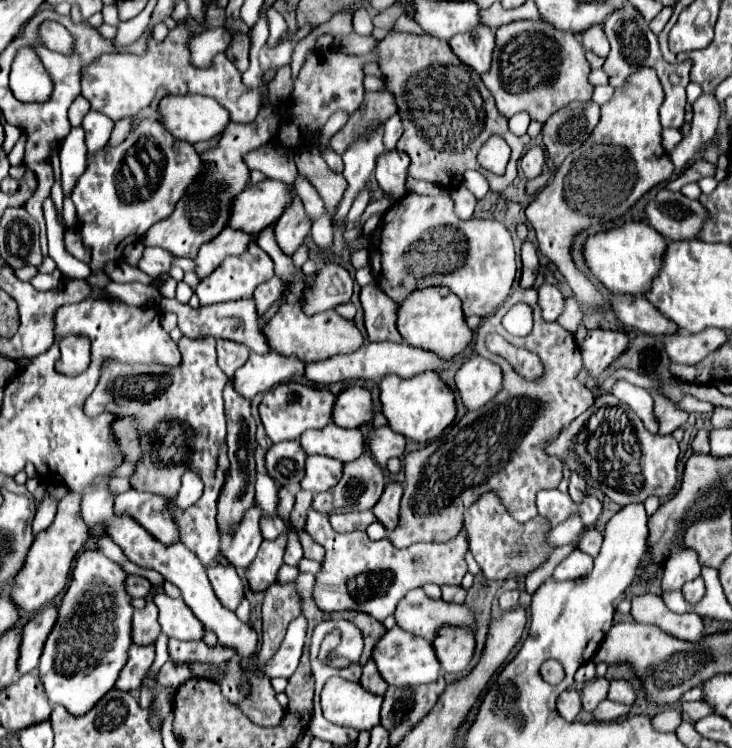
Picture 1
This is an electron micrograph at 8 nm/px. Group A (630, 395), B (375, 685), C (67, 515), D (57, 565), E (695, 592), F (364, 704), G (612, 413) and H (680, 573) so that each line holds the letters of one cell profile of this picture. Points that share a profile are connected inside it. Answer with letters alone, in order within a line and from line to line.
A
B
C D
E
F
G
H

